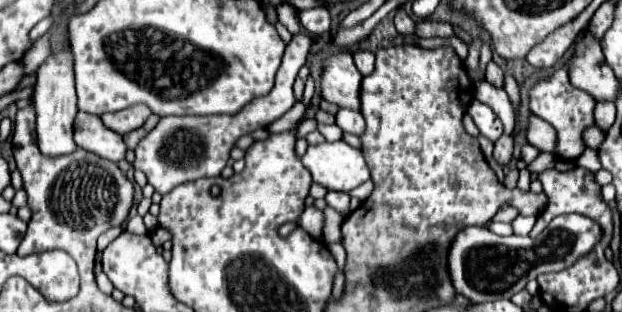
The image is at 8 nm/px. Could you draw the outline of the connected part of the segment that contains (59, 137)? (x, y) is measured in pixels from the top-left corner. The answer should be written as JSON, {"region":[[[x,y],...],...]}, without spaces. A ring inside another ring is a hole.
{"region":[[[73,56],[71,60],[45,60],[37,70],[37,84],[33,92],[33,106],[37,114],[37,144],[43,156],[57,158],[77,150],[73,140],[73,124],[77,116],[75,100],[75,78],[73,78]]]}

